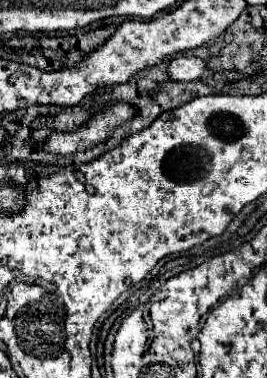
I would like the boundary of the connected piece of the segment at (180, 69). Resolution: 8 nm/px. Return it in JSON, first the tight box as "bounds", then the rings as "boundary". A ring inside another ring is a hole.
{"bounds":[170,55,204,81],"boundary":[[[178,55],[170,61],[172,79],[176,81],[192,81],[204,73],[204,61],[192,55]]]}

